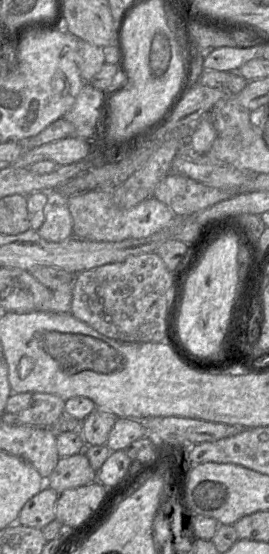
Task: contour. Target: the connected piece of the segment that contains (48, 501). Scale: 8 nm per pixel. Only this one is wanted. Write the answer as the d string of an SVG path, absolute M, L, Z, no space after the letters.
M45 486L23 506L18 521L24 526L44 528L56 519L55 506L59 494Z

